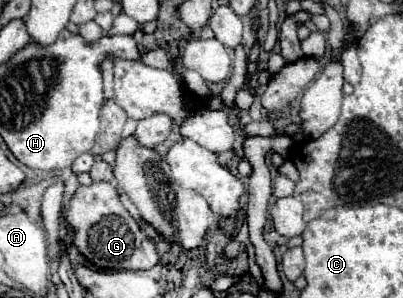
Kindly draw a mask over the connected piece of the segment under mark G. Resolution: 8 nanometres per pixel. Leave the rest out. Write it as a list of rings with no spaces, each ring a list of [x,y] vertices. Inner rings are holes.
[[[94,181],[88,187],[78,185],[76,193],[70,199],[66,221],[68,227],[74,231],[72,245],[98,269],[152,269],[158,263],[154,243],[140,231],[138,223],[124,209],[114,183]]]

